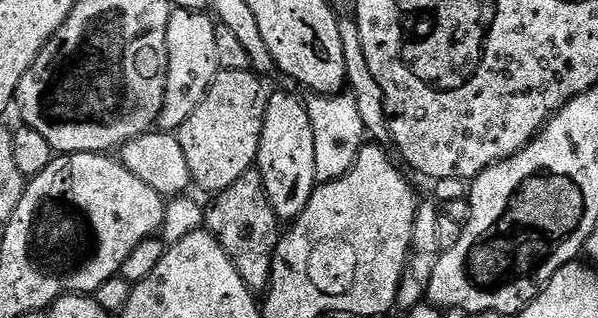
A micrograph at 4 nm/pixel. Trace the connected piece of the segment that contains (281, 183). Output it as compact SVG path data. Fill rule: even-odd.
M276 92L267 97L255 167L277 221L297 220L302 210L306 210L313 190L318 187L314 166L314 132L310 126L307 103L303 99L299 100L288 92Z

